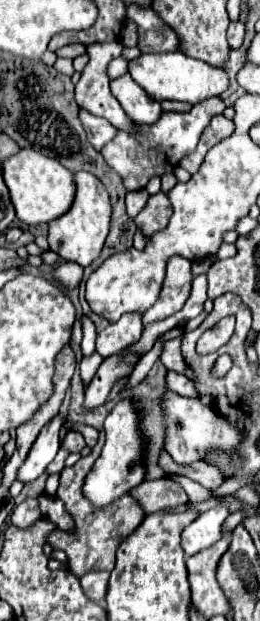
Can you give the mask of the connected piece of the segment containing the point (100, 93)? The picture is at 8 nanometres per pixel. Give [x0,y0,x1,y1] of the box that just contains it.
[76,44,132,130]

